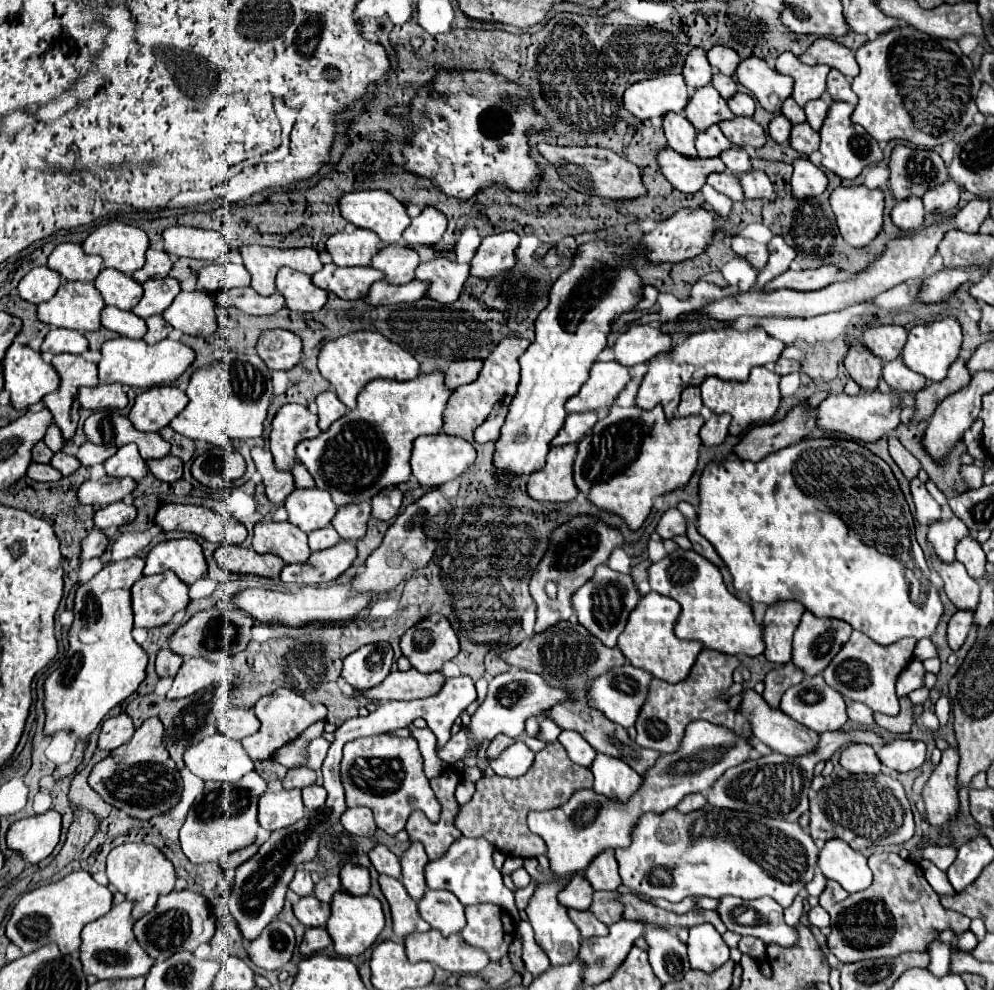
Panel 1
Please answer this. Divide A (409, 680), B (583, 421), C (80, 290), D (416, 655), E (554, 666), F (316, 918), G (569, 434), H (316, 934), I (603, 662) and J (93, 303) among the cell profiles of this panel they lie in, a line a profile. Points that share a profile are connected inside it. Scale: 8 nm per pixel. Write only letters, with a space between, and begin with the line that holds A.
A
B G
C J
D
E I
F
H

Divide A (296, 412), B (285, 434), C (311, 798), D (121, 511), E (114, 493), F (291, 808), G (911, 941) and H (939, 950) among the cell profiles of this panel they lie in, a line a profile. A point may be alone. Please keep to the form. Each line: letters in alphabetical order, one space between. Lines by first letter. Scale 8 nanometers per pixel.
A B
C
D
E
F
G
H

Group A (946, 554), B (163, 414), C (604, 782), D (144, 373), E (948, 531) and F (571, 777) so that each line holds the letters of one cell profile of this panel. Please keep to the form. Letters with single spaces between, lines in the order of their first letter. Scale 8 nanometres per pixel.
A E
B
C
D
F

